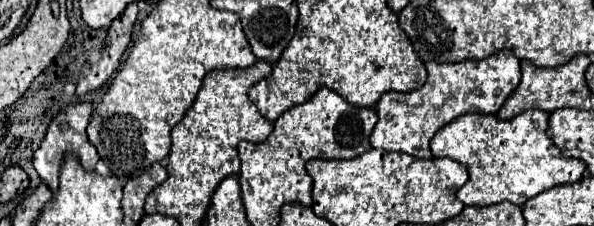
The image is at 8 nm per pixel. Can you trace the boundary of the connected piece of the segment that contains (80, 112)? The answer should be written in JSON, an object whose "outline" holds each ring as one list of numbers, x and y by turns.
{"outline":[[84,102,84,104,76,104,76,106,68,106,64,108,50,124,48,132,46,132,46,138,42,140,40,148,34,152,34,168,38,172,38,176,46,182,46,186,50,186,52,192,58,190,58,176,60,176,60,166,66,158,66,154,74,152,82,164,84,170,94,170,96,168,96,162,100,160,98,158,98,152,96,148,88,142,86,138,86,126,88,126,88,120,90,120,90,114,92,114,92,104]]}

